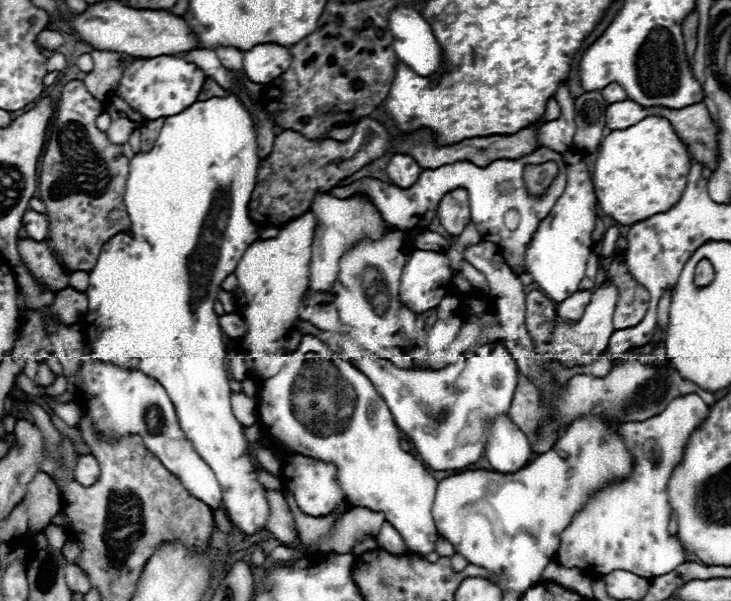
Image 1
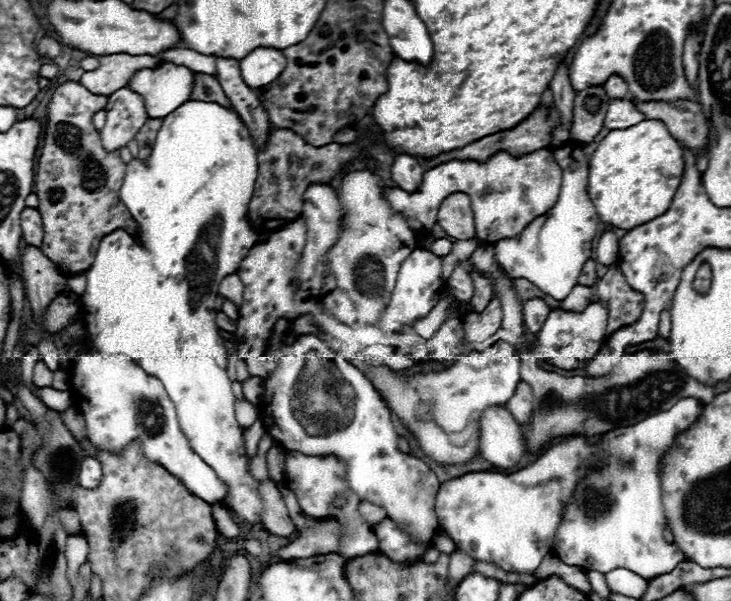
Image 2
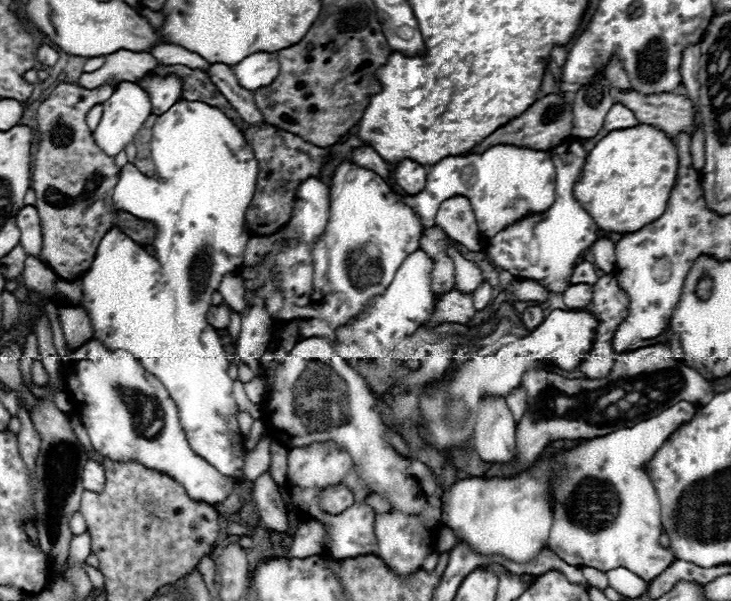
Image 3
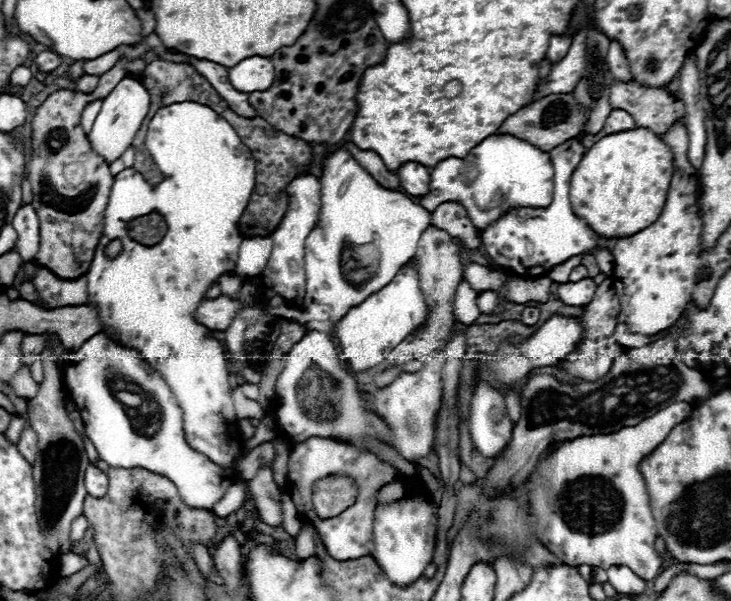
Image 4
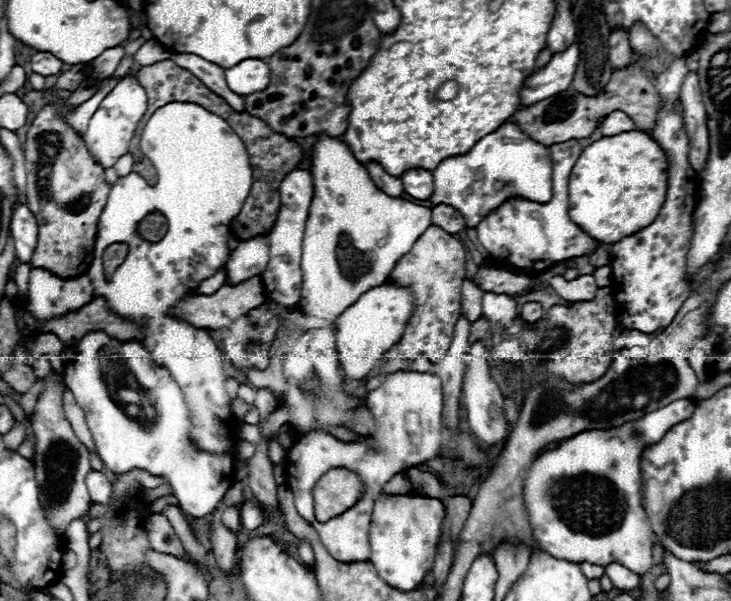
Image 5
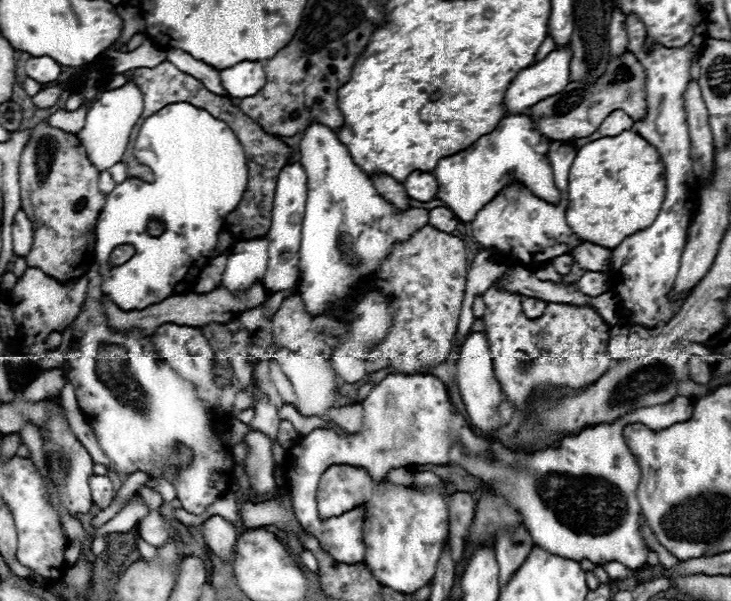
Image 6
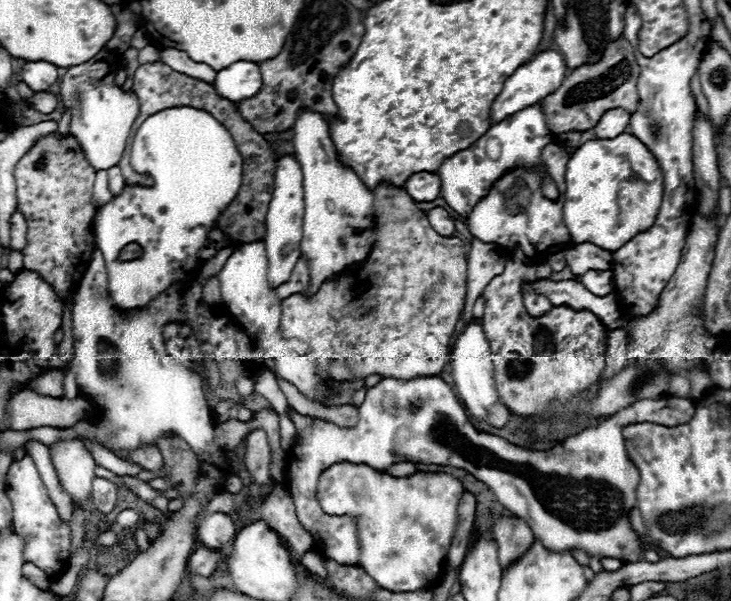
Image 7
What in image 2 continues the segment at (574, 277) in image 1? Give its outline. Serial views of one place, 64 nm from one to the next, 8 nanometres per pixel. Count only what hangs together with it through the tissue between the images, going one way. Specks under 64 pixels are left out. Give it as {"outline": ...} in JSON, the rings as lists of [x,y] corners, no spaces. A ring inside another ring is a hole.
{"outline":[[[566,142],[552,150],[556,164],[562,170],[562,184],[556,204],[542,216],[534,218],[518,238],[502,238],[492,244],[496,262],[512,276],[534,282],[544,294],[562,300],[578,284],[576,278],[590,258],[594,236],[598,236],[598,214],[586,194],[588,158],[576,142]]]}

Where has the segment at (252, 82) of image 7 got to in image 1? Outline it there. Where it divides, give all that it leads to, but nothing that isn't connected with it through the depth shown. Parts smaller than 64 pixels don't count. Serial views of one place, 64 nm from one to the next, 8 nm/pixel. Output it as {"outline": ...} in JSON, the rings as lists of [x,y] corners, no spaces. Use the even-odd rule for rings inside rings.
{"outline":[[[258,44],[244,52],[244,74],[254,84],[278,78],[290,66],[290,50],[278,44]]]}

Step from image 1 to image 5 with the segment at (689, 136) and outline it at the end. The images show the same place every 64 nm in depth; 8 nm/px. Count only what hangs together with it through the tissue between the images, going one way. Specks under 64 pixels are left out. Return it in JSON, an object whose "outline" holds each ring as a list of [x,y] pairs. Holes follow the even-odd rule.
{"outline":[[[632,60],[626,68],[612,70],[610,82],[596,96],[584,96],[584,94],[578,94],[574,88],[568,88],[568,90],[554,94],[546,100],[540,100],[532,106],[516,110],[510,116],[510,120],[518,122],[518,126],[526,134],[530,134],[534,140],[542,142],[544,146],[552,146],[552,144],[566,142],[566,140],[588,138],[598,128],[600,118],[606,118],[614,110],[626,112],[638,128],[646,130],[654,124],[658,106],[660,106],[660,98],[652,86],[652,78],[644,72],[640,60]]]}

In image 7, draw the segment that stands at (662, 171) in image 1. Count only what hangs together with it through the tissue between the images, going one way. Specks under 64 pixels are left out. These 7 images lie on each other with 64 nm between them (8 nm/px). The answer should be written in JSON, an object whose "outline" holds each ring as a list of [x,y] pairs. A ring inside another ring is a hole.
{"outline":[[[620,134],[614,140],[588,140],[568,160],[564,174],[564,206],[562,220],[570,232],[572,242],[590,242],[602,250],[614,252],[624,246],[638,230],[648,230],[654,224],[662,202],[662,170],[650,150],[630,134]]]}

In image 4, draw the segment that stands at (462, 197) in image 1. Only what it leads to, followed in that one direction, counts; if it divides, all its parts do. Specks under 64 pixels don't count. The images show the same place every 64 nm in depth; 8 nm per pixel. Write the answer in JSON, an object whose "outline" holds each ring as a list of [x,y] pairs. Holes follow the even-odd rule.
{"outline":[[[444,202],[432,212],[432,226],[446,230],[450,236],[466,240],[468,248],[480,246],[480,234],[478,228],[470,222],[464,208],[456,202]]]}

